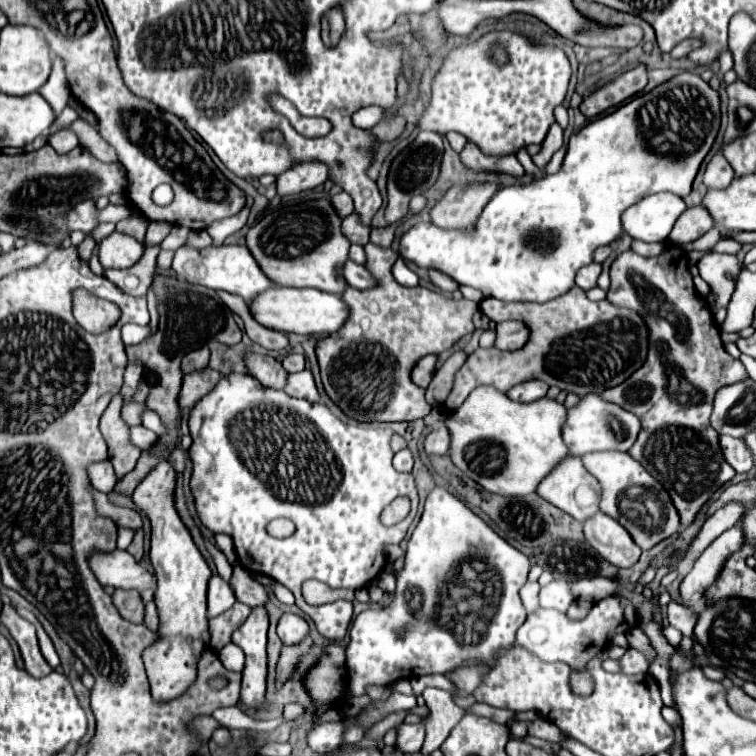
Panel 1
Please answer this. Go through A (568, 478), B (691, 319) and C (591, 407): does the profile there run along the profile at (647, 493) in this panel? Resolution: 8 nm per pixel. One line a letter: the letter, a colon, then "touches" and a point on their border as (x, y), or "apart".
A: touches (597, 480)
B: touches (661, 484)
C: touches (605, 450)

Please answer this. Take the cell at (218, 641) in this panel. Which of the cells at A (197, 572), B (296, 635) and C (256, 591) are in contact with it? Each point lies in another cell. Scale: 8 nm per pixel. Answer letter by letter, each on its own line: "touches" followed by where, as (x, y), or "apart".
A: touches (208, 633)
B: apart
C: touches (244, 603)

